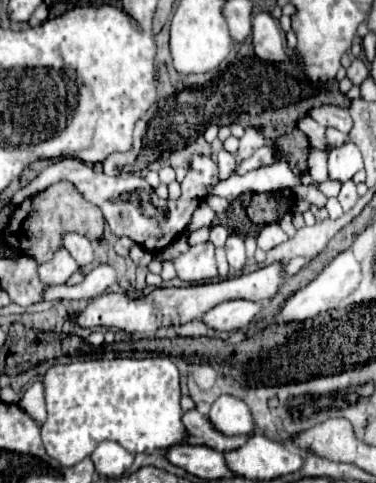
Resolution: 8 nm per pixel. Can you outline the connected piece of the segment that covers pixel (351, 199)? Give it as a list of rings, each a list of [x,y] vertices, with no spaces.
[[[349,180],[349,182],[345,182],[337,198],[339,198],[339,202],[341,202],[343,210],[351,210],[351,208],[355,206],[355,202],[359,200],[359,194],[357,194],[357,188],[355,188],[355,184],[353,184],[351,180]]]

